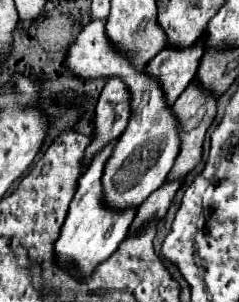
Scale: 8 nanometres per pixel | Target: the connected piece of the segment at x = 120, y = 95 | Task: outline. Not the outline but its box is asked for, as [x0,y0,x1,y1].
[81,79,131,173]

